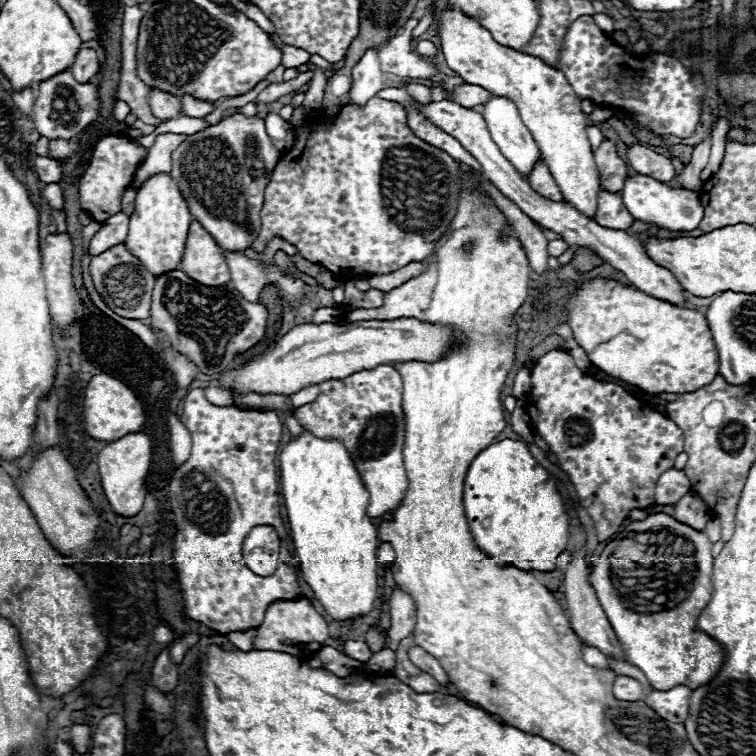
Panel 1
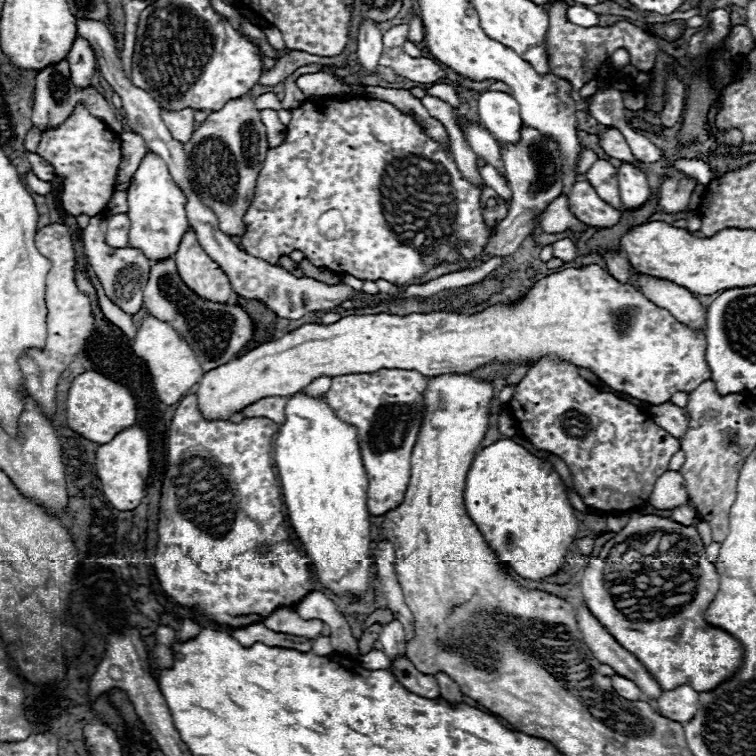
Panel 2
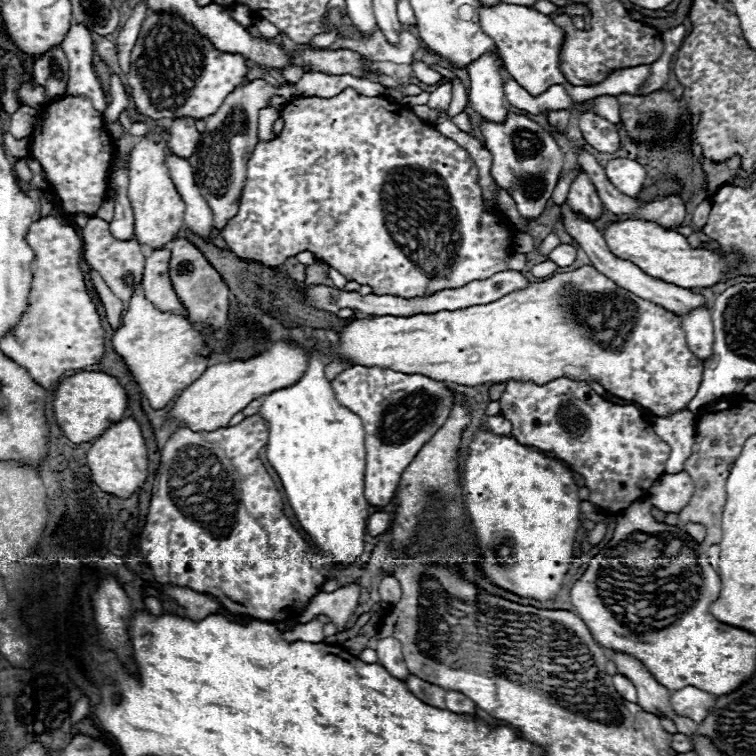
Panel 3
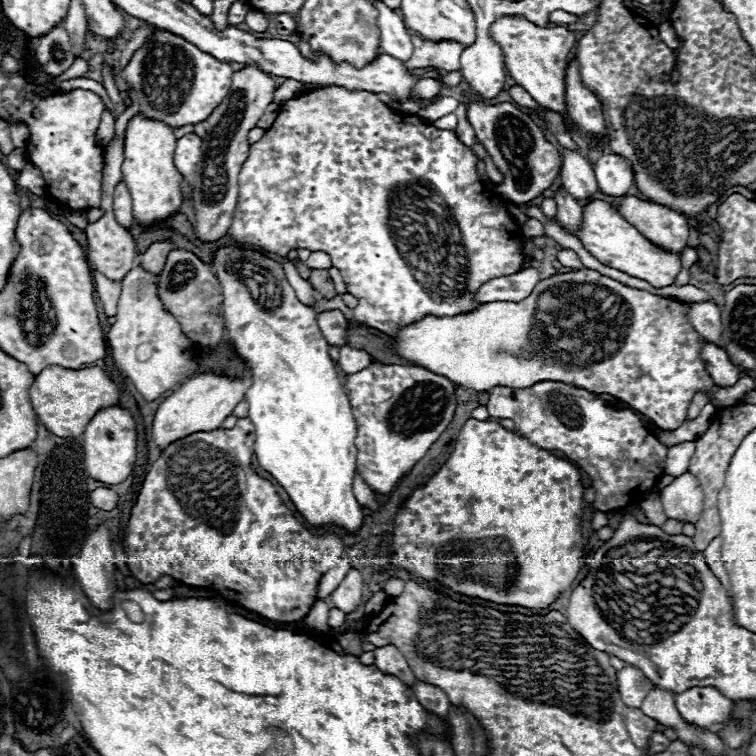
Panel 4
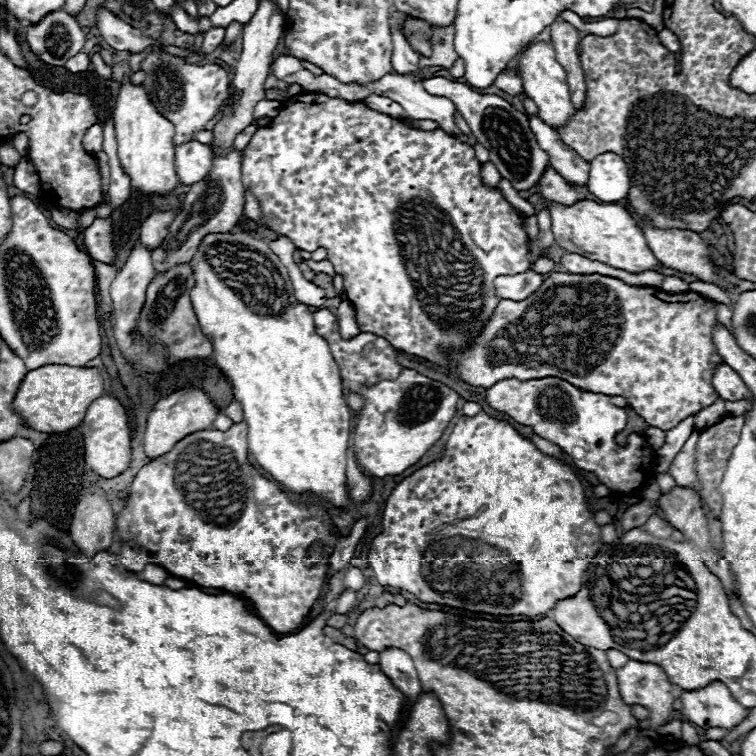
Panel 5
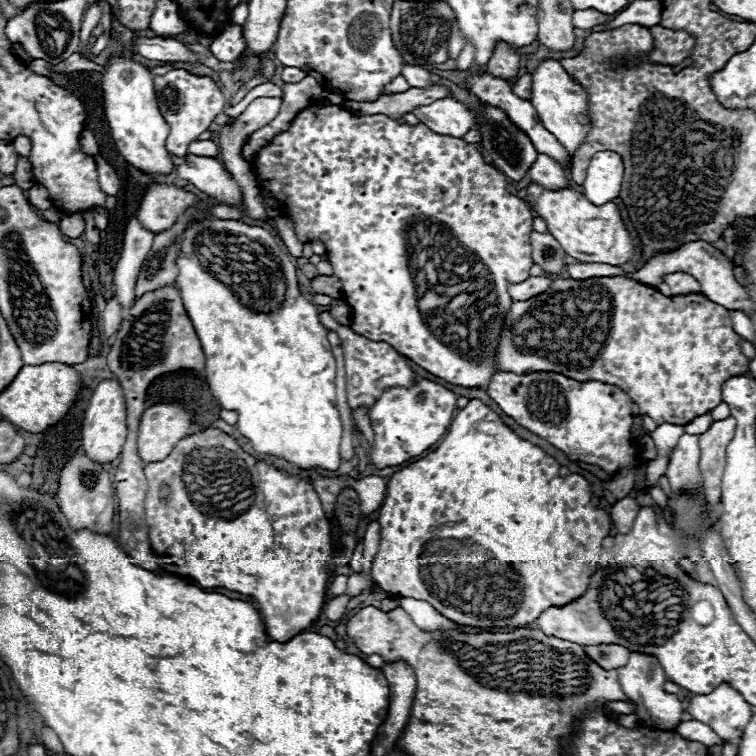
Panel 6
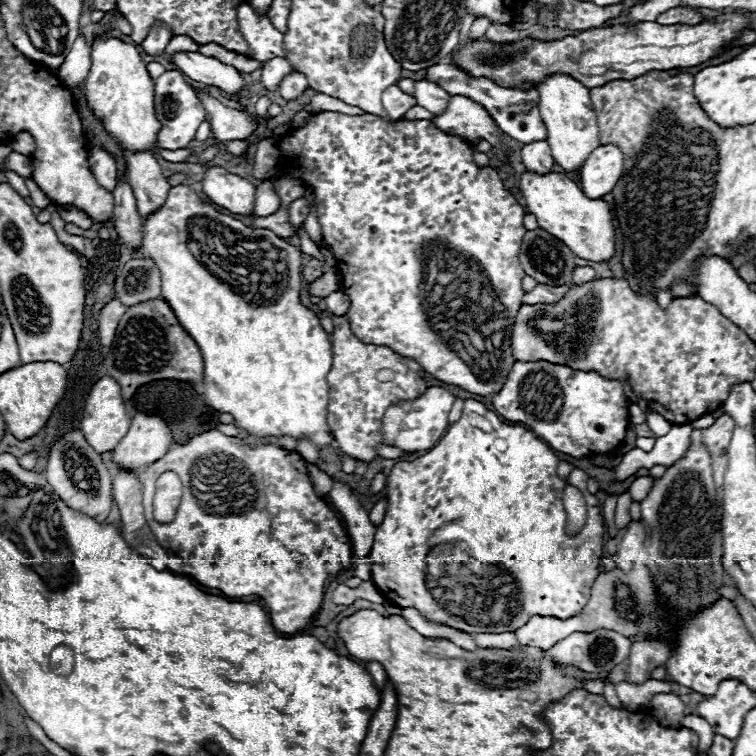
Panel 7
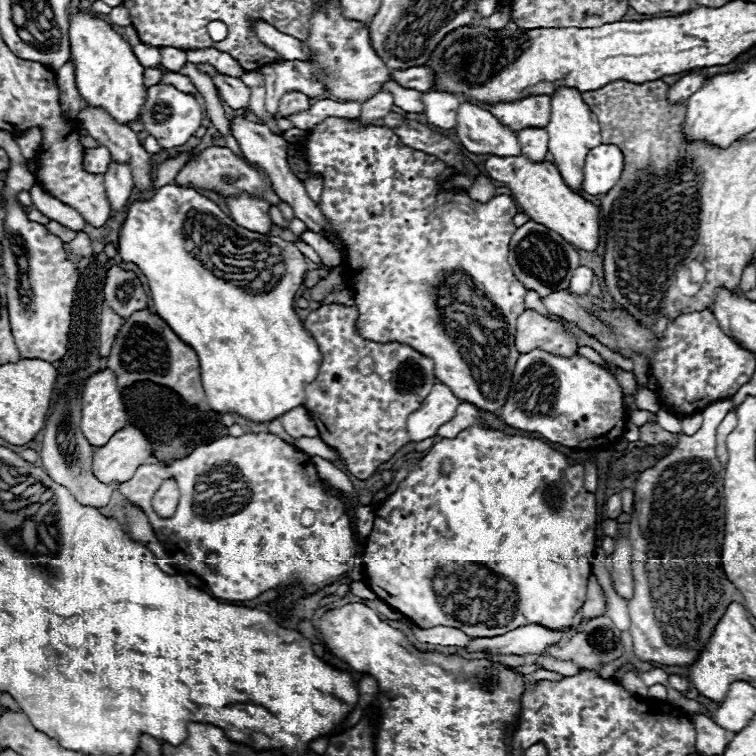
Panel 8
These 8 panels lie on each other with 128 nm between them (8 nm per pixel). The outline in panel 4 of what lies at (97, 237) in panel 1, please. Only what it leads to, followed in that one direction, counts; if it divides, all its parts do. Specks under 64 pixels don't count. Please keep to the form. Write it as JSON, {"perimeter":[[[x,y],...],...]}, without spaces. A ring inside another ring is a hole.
{"perimeter":[[[118,182],[114,188],[114,216],[124,228],[132,224],[132,198],[124,182]]]}

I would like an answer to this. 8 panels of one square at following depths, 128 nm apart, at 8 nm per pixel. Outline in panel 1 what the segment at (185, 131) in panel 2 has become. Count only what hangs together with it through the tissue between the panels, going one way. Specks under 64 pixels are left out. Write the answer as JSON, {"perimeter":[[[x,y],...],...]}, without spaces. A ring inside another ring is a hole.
{"perimeter":[[[150,90],[148,96],[148,104],[152,108],[152,114],[160,120],[172,120],[182,116],[182,108],[180,108],[180,100],[168,92],[162,90]]]}

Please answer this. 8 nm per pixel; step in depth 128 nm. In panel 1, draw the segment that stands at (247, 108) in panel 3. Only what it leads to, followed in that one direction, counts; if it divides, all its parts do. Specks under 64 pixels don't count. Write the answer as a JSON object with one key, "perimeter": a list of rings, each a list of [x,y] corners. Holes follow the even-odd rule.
{"perimeter":[[[240,112],[220,120],[216,126],[208,126],[192,136],[188,136],[172,152],[172,172],[184,200],[188,202],[190,214],[210,232],[218,246],[226,250],[248,248],[260,232],[260,210],[264,204],[264,188],[270,182],[270,174],[278,162],[280,150],[276,150],[266,134],[264,120],[260,116],[244,116]]]}

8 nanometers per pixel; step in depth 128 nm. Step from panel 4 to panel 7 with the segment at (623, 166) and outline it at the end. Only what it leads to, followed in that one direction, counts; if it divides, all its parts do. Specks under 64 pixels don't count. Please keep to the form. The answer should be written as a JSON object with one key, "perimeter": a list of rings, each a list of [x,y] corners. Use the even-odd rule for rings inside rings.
{"perimeter":[[[604,144],[598,146],[584,162],[580,170],[580,188],[582,192],[596,200],[608,194],[614,184],[622,176],[624,166],[624,154],[618,146],[614,144]]]}

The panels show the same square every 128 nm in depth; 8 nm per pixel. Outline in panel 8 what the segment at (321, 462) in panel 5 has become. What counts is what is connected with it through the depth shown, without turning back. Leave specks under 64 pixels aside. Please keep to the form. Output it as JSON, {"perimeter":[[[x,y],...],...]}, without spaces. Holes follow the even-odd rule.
{"perimeter":[[[168,184],[168,186],[162,186],[150,200],[134,200],[134,202],[130,202],[128,206],[126,206],[126,218],[124,218],[124,224],[122,224],[122,228],[120,228],[120,234],[118,234],[118,254],[120,254],[120,258],[126,262],[126,264],[136,264],[138,266],[138,270],[142,272],[142,276],[146,278],[146,284],[148,284],[148,288],[150,288],[150,300],[152,300],[152,306],[154,306],[154,312],[172,328],[172,332],[176,332],[176,336],[180,336],[180,340],[182,342],[186,342],[196,354],[198,354],[198,362],[200,362],[200,376],[202,376],[202,386],[204,386],[204,392],[206,392],[206,400],[208,400],[208,404],[210,404],[210,408],[212,410],[216,410],[216,412],[238,412],[240,416],[244,416],[244,418],[250,418],[250,420],[254,420],[254,422],[270,422],[270,420],[274,420],[274,418],[278,418],[278,416],[282,416],[284,412],[288,412],[288,410],[292,410],[292,408],[296,408],[296,406],[302,406],[302,402],[304,402],[304,382],[312,382],[314,378],[316,378],[316,374],[318,374],[318,366],[320,366],[320,360],[322,360],[322,356],[320,356],[320,350],[318,350],[318,346],[316,346],[316,342],[314,342],[314,338],[310,336],[310,334],[306,334],[304,330],[302,330],[302,322],[300,322],[300,318],[298,318],[298,314],[294,312],[294,296],[296,296],[296,292],[300,290],[300,286],[302,286],[302,282],[304,282],[304,278],[306,278],[306,272],[308,272],[308,264],[306,264],[306,258],[304,258],[304,254],[292,244],[292,242],[286,242],[286,240],[282,240],[282,238],[278,238],[278,236],[262,236],[262,234],[256,234],[256,232],[250,232],[250,230],[246,230],[246,228],[242,228],[242,226],[238,226],[230,216],[226,216],[212,200],[208,200],[206,196],[202,196],[200,192],[196,192],[196,190],[192,190],[192,188],[180,188],[180,186],[176,186],[176,184]],[[214,256],[216,256],[216,260],[220,260],[222,262],[222,258],[226,256],[226,258],[234,258],[234,260],[238,260],[238,278],[220,278],[220,276],[216,276],[214,274],[214,270],[210,270],[208,266],[220,266],[220,262],[214,262]]]}

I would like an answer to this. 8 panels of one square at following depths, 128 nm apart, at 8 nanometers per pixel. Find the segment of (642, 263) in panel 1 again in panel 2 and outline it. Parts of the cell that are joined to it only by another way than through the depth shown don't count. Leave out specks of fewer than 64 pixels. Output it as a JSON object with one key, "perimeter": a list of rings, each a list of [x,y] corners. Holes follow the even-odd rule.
{"perimeter":[[[472,124],[470,128],[464,130],[464,136],[466,136],[466,140],[468,140],[468,144],[472,146],[472,150],[474,150],[476,156],[486,158],[486,164],[492,164],[494,168],[498,168],[500,174],[504,174],[498,142],[492,138],[492,134],[490,134],[484,126]],[[558,196],[542,214],[540,214],[540,226],[544,232],[564,232],[566,228],[572,230],[582,230],[584,224],[574,218],[574,214],[568,210],[568,198],[566,196]],[[646,276],[642,280],[642,294],[656,306],[666,308],[676,320],[688,324],[688,328],[706,328],[706,306],[694,294],[670,280]]]}

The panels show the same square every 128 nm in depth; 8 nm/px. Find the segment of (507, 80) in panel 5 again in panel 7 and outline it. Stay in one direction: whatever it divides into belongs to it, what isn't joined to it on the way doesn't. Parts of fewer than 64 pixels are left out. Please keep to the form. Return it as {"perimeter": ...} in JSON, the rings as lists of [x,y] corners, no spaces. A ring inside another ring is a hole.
{"perimeter":[[[490,24],[486,32],[486,38],[494,42],[512,42],[512,40],[518,40],[520,35],[523,34],[518,34],[518,30],[510,24]]]}

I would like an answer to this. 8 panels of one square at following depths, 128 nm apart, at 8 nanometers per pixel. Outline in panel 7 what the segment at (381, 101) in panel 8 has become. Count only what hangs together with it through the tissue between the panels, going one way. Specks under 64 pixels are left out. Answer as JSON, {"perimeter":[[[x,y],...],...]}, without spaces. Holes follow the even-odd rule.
{"perimeter":[[[396,84],[392,88],[386,88],[382,92],[382,106],[392,118],[402,118],[402,114],[410,108],[416,106],[416,98],[404,94]]]}

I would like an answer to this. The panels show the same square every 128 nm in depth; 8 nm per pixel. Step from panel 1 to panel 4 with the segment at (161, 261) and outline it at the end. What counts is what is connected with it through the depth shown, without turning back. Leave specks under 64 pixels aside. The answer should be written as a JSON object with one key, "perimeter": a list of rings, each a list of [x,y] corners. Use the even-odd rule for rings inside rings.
{"perimeter":[[[134,114],[128,120],[124,132],[122,176],[134,200],[134,218],[146,228],[166,220],[178,212],[178,206],[182,204],[182,176],[174,166],[174,148],[176,136],[168,124],[150,120],[142,114]]]}

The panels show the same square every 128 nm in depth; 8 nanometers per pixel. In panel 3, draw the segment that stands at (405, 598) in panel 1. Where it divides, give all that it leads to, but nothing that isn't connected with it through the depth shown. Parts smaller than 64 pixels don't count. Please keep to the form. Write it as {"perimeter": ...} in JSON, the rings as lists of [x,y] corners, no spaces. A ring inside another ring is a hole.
{"perimeter":[[[382,638],[378,640],[376,646],[376,654],[378,654],[378,662],[398,680],[406,680],[410,676],[404,658],[402,658],[402,646],[398,640],[394,638]]]}

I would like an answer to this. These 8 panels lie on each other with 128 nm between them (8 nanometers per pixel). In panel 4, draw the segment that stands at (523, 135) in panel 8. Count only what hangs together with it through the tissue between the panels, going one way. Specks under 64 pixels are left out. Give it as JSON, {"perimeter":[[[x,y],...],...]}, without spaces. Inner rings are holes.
{"perimeter":[[[562,186],[558,188],[558,192],[554,194],[554,200],[556,200],[556,222],[564,228],[578,228],[580,224],[580,216],[582,216],[582,206],[580,202],[568,194]]]}

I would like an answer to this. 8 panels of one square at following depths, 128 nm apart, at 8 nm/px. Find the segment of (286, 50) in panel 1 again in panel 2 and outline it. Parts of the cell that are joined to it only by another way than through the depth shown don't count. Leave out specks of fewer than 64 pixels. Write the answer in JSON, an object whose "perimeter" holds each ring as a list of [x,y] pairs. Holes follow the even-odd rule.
{"perimeter":[[[264,26],[262,30],[264,30],[264,34],[266,34],[266,38],[268,38],[268,42],[270,42],[270,46],[272,46],[272,48],[280,50],[280,48],[284,48],[284,46],[286,46],[286,44],[284,44],[284,40],[282,40],[282,34],[280,34],[274,26]]]}

